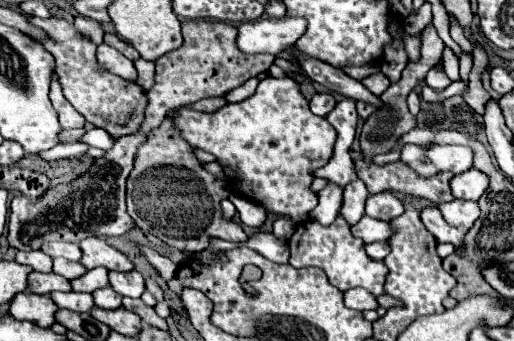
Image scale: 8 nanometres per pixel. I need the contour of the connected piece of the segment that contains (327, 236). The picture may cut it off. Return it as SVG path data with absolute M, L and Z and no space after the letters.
M338 215L336 221L328 227L322 227L314 221L304 221L296 225L296 231L288 239L290 249L290 265L296 269L302 267L320 267L330 283L338 287L340 291L352 289L352 287L364 287L372 295L384 293L384 279L386 279L386 265L382 261L372 261L364 251L364 241L356 239L350 233L350 225L344 223L344 219Z

